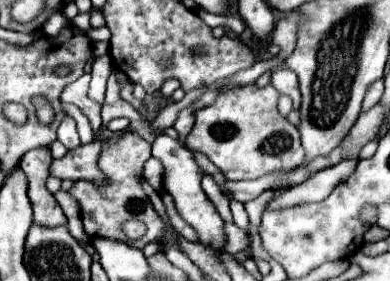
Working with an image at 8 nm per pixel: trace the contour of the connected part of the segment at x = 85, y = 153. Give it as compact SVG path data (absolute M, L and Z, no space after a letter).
M93 142L87 146L79 146L77 150L67 152L63 158L51 162L51 176L61 180L91 180L95 184L103 184L103 172L97 166L101 154L101 142Z

